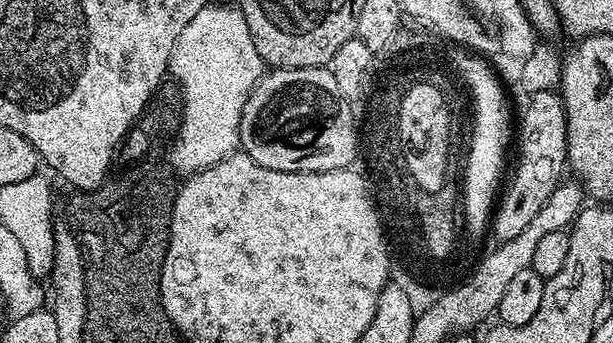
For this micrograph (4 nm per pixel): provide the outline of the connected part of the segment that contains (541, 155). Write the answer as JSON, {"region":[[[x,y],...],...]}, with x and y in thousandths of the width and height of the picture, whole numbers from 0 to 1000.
{"region":[[[887,262],[865,274],[855,292],[856,312],[843,356],[843,402],[840,391],[843,464],[834,472],[837,510],[832,519],[829,510],[801,627],[801,682],[811,691],[812,708],[840,700],[840,688],[847,688],[847,676],[853,676],[853,665],[860,665],[860,653],[879,630],[886,595],[892,595],[899,560],[905,560],[917,528],[915,493],[920,499],[925,484],[925,350],[914,271]]]}

